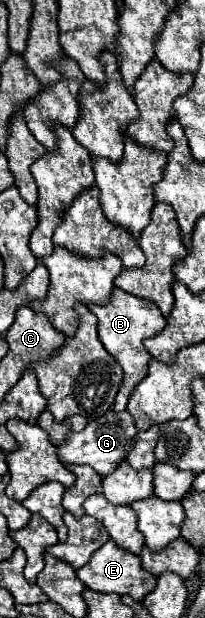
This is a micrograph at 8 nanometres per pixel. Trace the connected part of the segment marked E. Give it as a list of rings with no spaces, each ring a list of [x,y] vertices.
[[[108,540],[100,550],[96,550],[90,558],[90,562],[86,566],[82,566],[80,570],[76,570],[76,576],[86,584],[86,588],[96,590],[96,592],[104,592],[104,594],[118,594],[118,596],[132,596],[134,600],[140,600],[150,594],[150,590],[154,590],[156,586],[156,578],[146,572],[142,568],[140,556],[130,554],[122,548],[118,548],[112,540]]]

